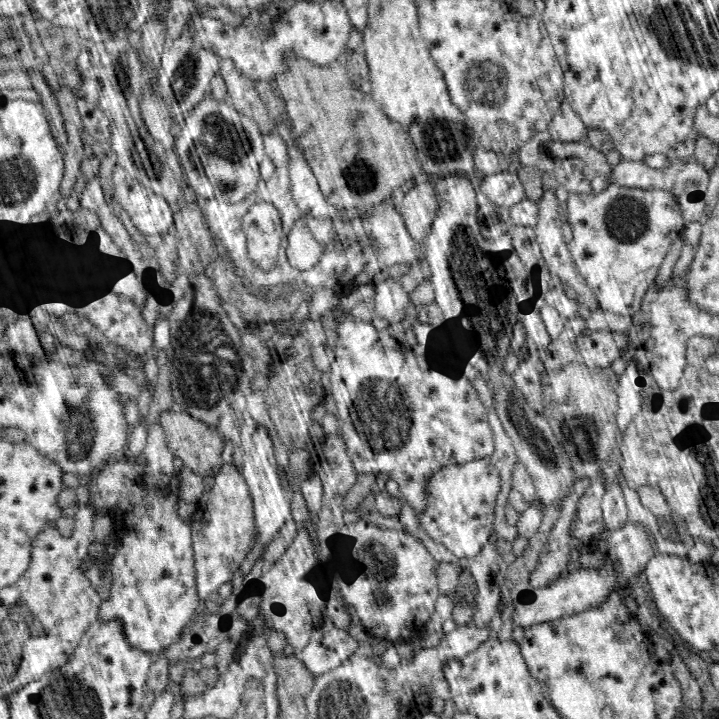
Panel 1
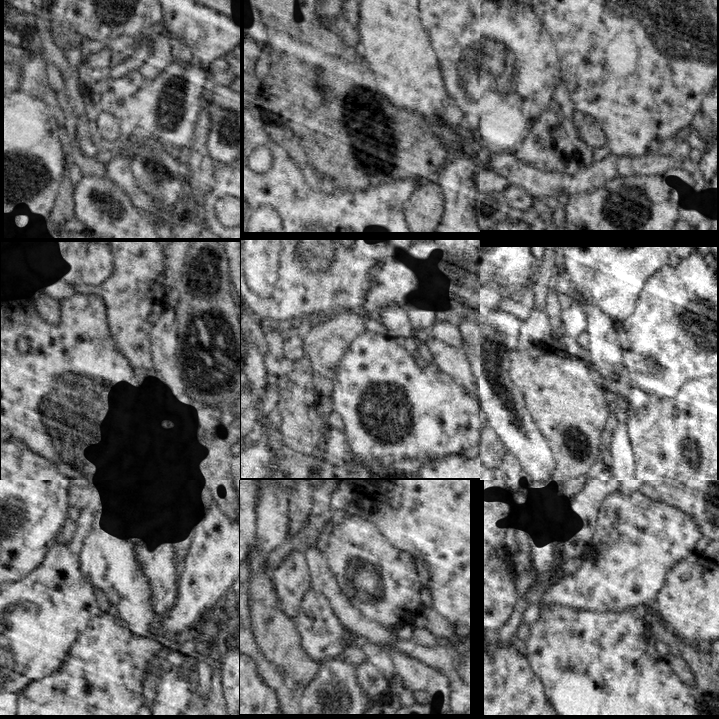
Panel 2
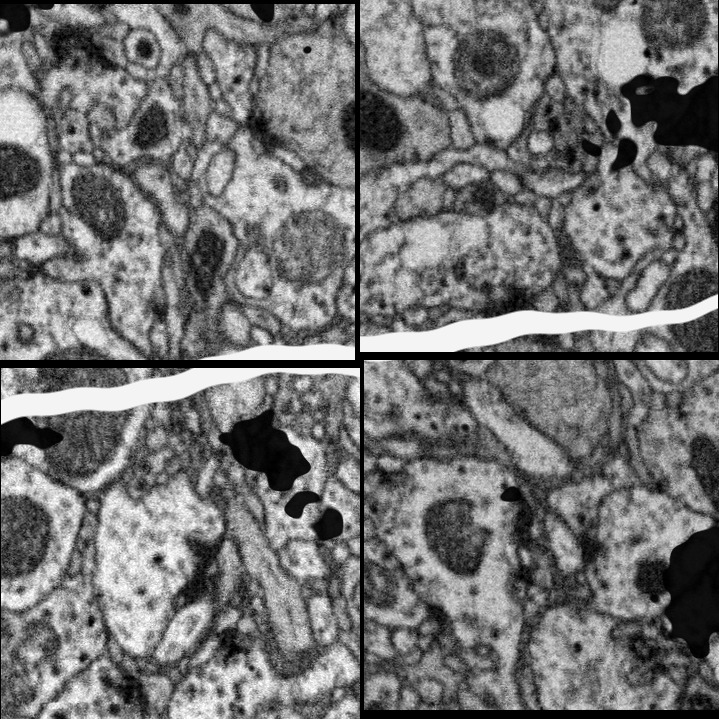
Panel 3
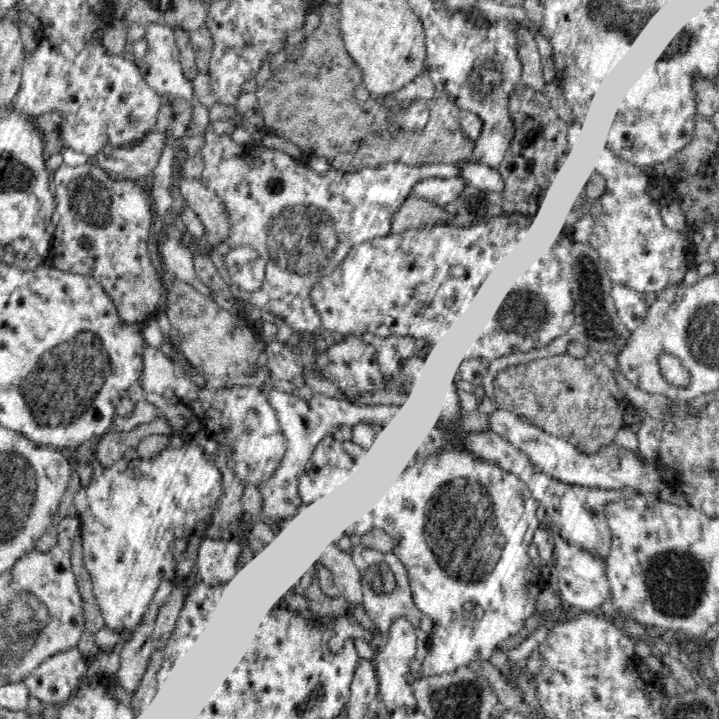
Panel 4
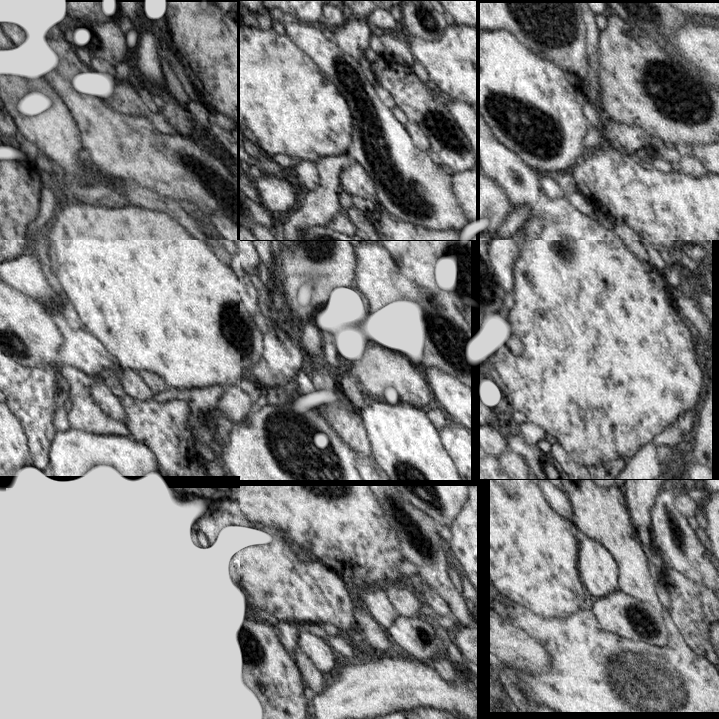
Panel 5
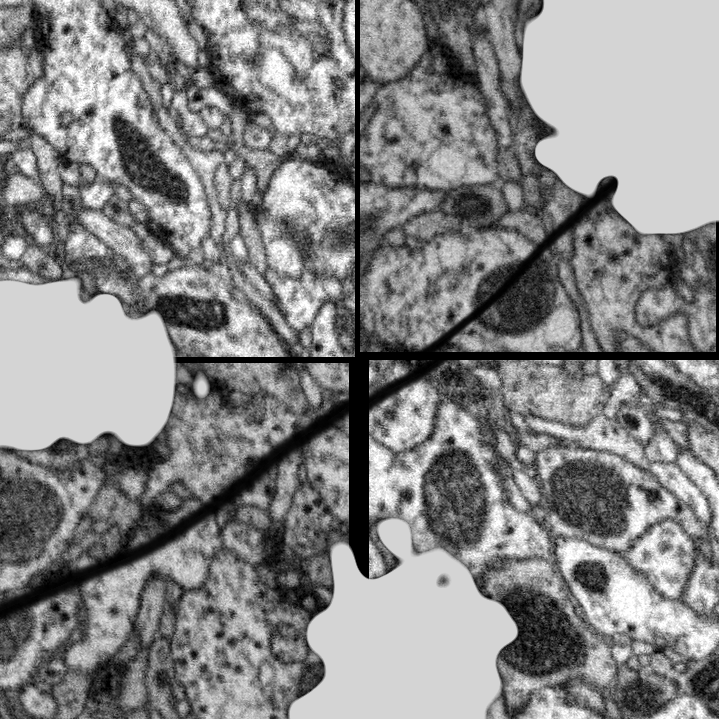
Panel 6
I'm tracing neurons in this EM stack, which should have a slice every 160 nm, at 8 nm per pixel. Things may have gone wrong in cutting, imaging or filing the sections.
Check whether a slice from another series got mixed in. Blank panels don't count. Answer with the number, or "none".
5

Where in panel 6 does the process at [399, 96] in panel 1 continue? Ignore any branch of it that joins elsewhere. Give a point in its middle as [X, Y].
[386, 27]

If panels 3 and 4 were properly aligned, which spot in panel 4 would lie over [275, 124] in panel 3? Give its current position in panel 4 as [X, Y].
[267, 115]

